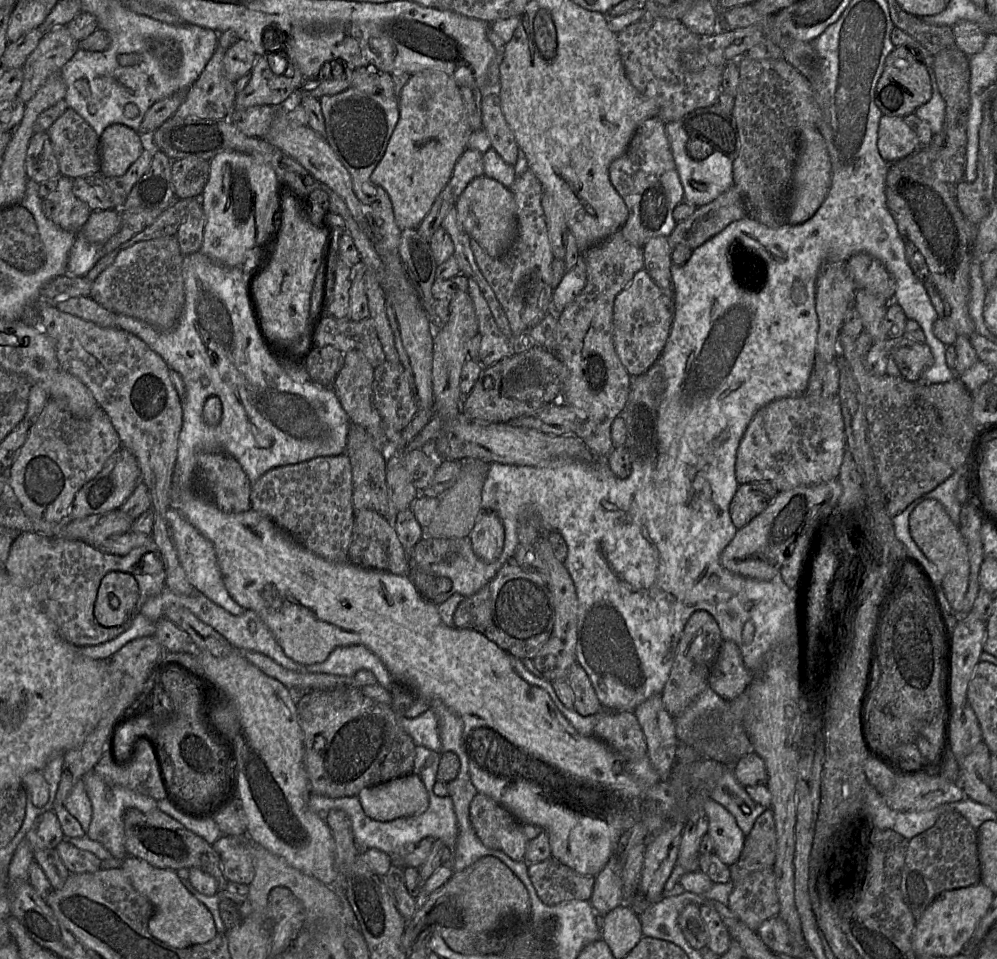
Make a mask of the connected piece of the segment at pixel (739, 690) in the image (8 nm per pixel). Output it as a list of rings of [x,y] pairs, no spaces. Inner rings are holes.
[[[724,640],[710,672],[709,686],[724,699],[731,701],[744,692],[752,678],[739,647]]]

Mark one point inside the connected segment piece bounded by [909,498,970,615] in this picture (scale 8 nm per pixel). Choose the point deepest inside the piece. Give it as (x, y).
(939, 538)

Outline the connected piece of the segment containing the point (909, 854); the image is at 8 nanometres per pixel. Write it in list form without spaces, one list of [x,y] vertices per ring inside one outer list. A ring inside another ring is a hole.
[[[955,810],[942,813],[935,824],[908,841],[901,872],[901,894],[917,921],[934,898],[943,891],[981,882],[977,829]]]

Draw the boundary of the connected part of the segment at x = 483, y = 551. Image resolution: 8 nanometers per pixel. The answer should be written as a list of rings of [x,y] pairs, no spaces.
[[[481,512],[468,538],[480,560],[494,561],[502,552],[505,538],[500,518],[494,512]]]

